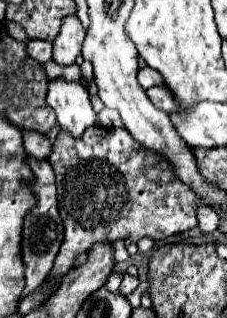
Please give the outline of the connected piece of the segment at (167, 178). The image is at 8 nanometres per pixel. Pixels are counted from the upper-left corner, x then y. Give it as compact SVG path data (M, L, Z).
M91 126L77 140L65 132L59 132L59 136L53 144L49 162L55 170L59 214L61 214L61 220L65 226L65 240L55 258L55 266L45 280L45 286L49 286L51 290L57 290L61 286L63 276L75 268L77 256L87 252L93 244L113 242L113 240L139 242L139 238L143 238L143 236L151 236L155 242L159 242L173 234L179 234L179 232L185 232L185 230L191 230L197 226L195 208L201 206L203 202L183 182L179 182L173 176L171 166L159 154L139 146L139 142L135 142L129 136L129 130L125 130L125 128Z

